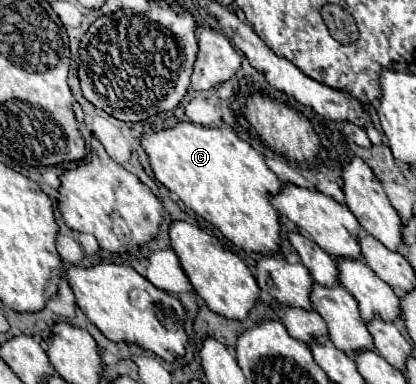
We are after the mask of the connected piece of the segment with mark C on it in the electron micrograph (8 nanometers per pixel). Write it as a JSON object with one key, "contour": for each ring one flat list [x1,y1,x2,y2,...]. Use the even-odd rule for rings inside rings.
{"contour":[[178,122,170,128,150,130,140,134,140,144,148,154,154,178,164,184,170,192,186,204,186,208,200,214,204,220,214,224,230,242,244,248,246,252,274,252,280,244,278,212,270,206,268,194,280,190,282,182,264,164,264,158,244,140,236,136,232,128,208,128,194,122]]}

